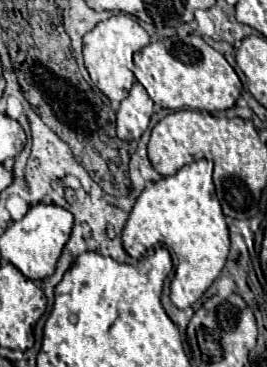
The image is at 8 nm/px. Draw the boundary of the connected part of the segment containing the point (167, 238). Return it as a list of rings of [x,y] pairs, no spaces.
[[[199,159],[181,167],[175,175],[159,179],[137,197],[123,229],[123,247],[133,259],[139,259],[157,243],[175,251],[179,265],[171,281],[171,301],[177,309],[187,309],[203,297],[219,277],[229,255],[229,231],[211,173],[213,163]]]

